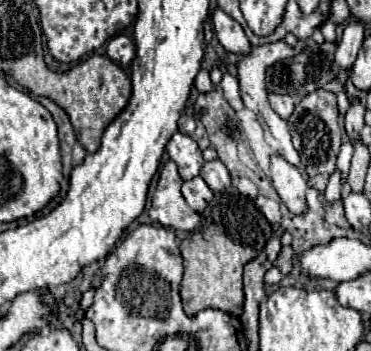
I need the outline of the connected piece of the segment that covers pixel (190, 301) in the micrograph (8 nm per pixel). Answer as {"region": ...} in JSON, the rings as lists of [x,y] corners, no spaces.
{"region":[[[230,192],[218,194],[210,206],[210,218],[202,230],[194,232],[192,238],[182,240],[180,252],[186,262],[186,272],[180,286],[184,312],[194,316],[206,308],[218,308],[232,316],[242,314],[244,292],[242,292],[242,270],[248,260],[260,254],[266,240],[272,236],[272,228],[264,214],[254,206],[250,198],[234,196]]]}

